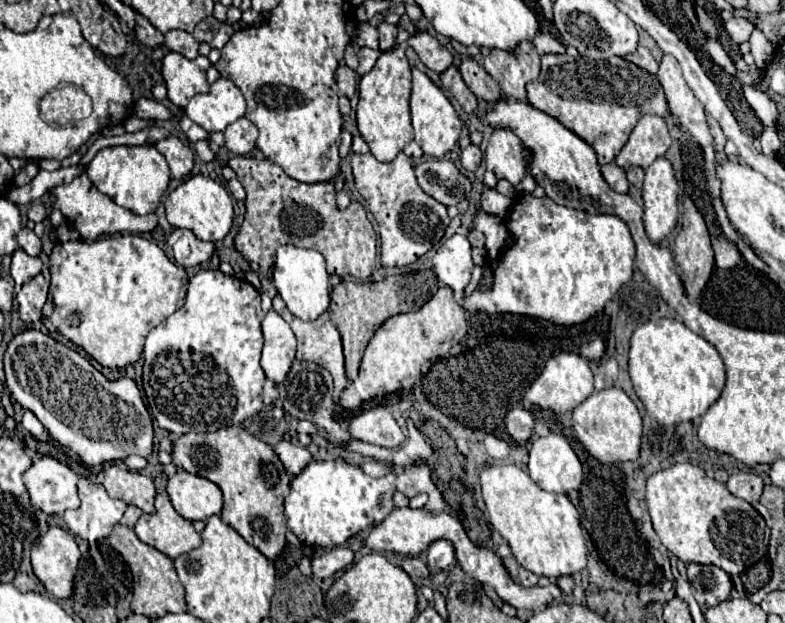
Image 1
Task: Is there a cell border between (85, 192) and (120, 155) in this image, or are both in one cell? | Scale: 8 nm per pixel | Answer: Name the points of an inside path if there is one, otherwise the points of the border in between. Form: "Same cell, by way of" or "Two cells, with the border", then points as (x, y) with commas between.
Two cells, with the border (85, 172), (92, 185), (100, 193), (110, 197), (120, 207), (143, 216), (155, 213)

